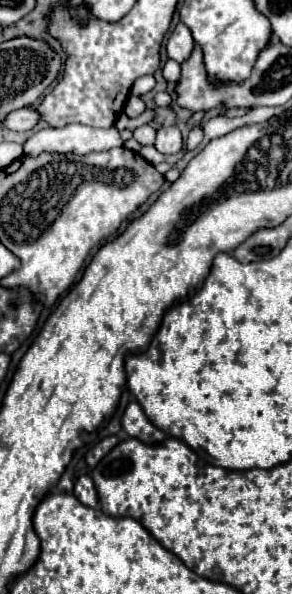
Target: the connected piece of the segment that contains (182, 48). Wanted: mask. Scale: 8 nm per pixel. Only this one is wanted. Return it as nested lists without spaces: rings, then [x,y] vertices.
[[[178,23],[168,39],[168,45],[166,45],[168,57],[178,63],[184,63],[192,55],[192,49],[194,49],[192,31],[184,23]]]

